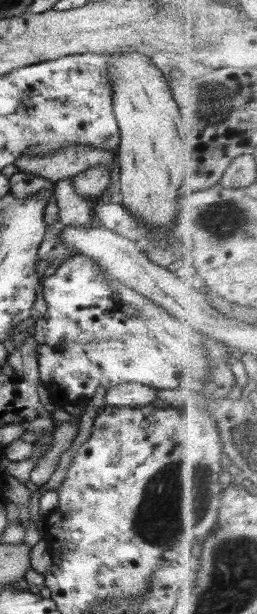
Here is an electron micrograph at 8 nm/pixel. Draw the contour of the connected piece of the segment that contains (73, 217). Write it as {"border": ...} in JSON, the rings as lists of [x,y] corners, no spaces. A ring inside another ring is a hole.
{"border":[[[72,177],[56,181],[53,192],[58,205],[58,221],[70,227],[92,225],[92,203],[83,198],[76,189]]]}

